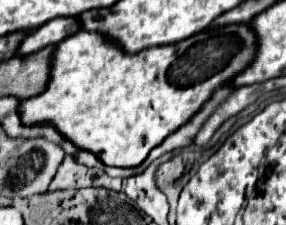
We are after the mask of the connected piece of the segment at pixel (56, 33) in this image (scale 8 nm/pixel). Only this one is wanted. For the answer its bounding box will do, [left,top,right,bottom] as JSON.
[19,17,79,55]

